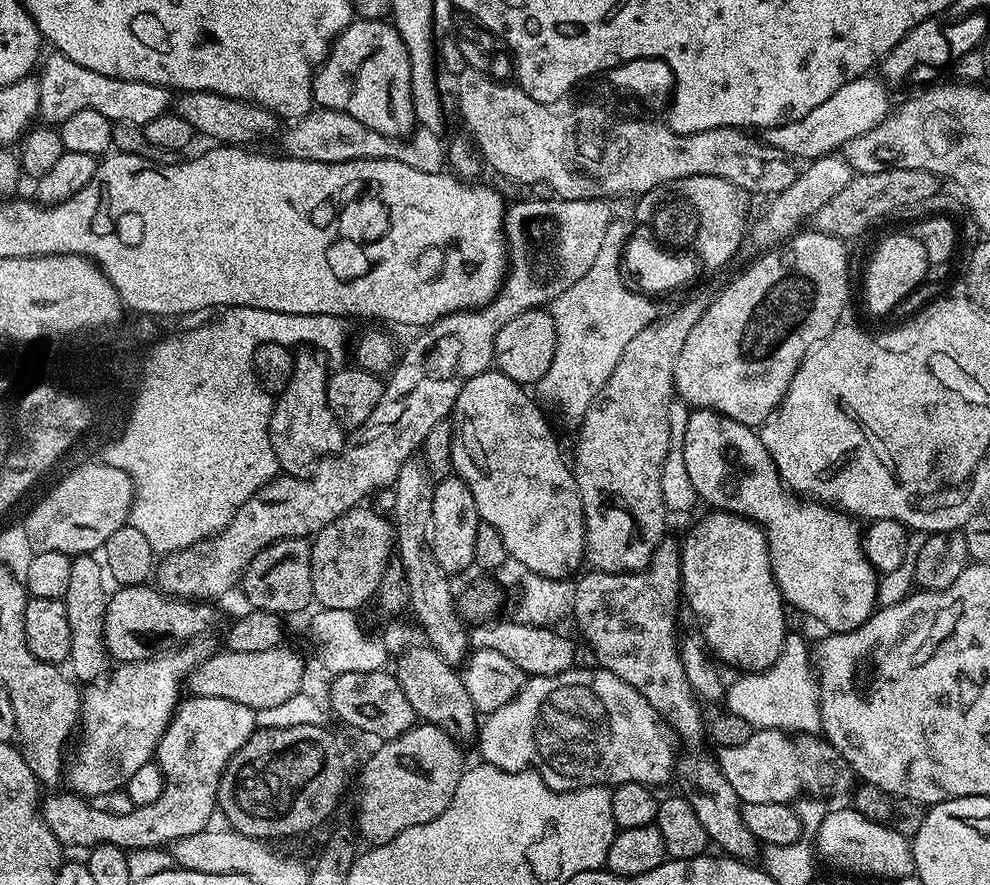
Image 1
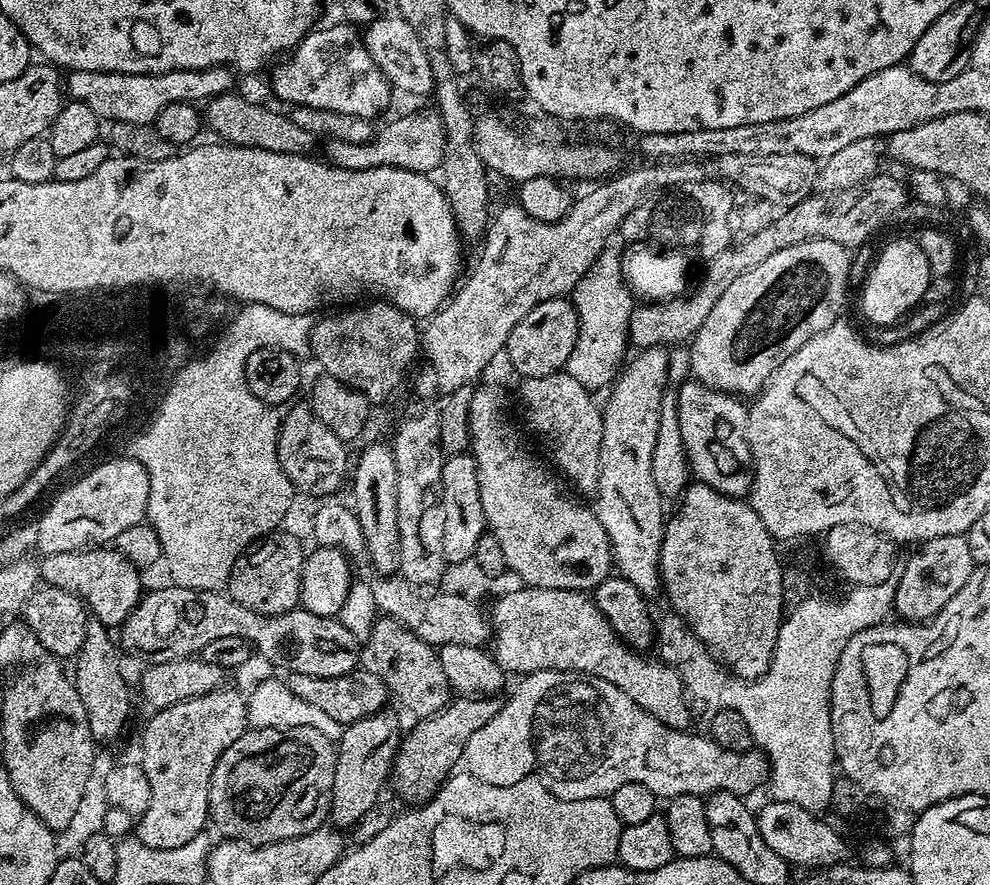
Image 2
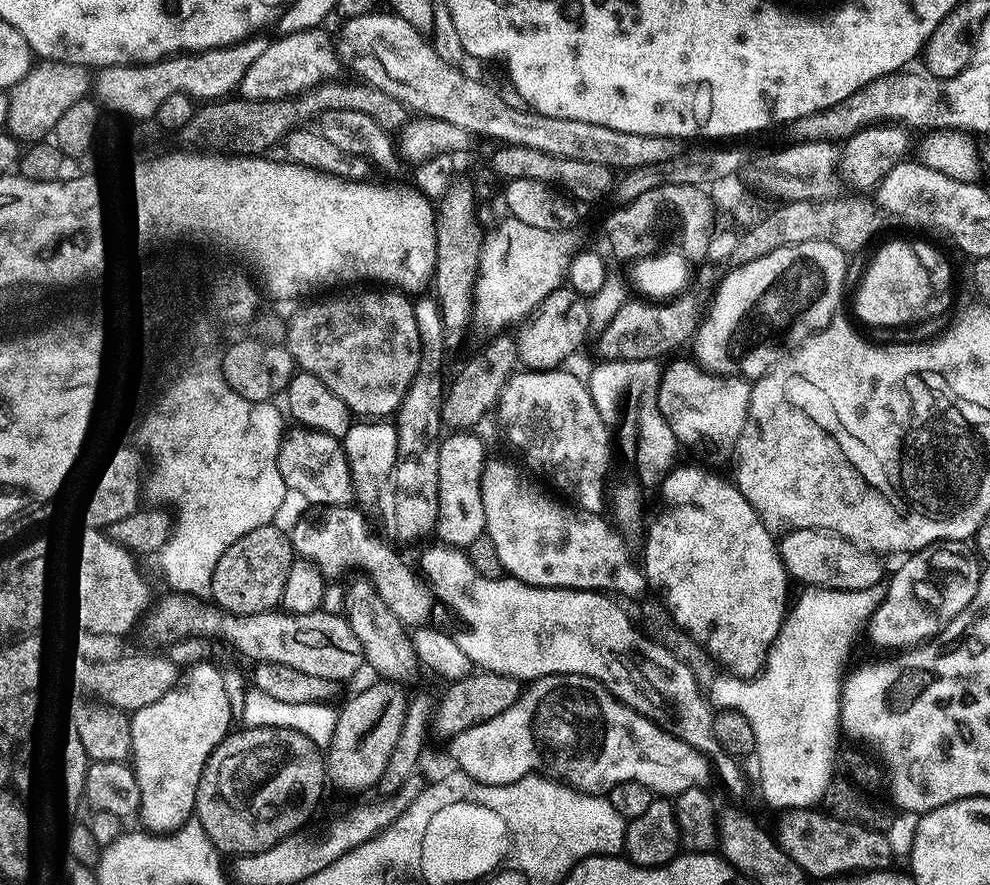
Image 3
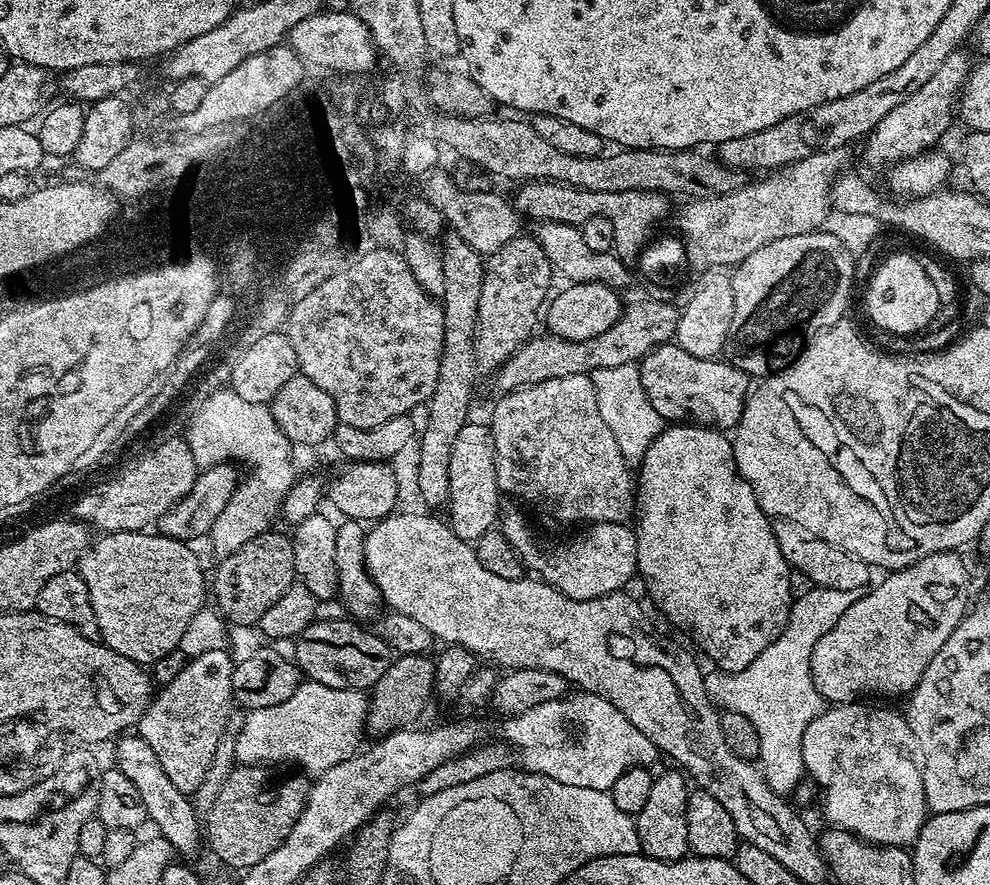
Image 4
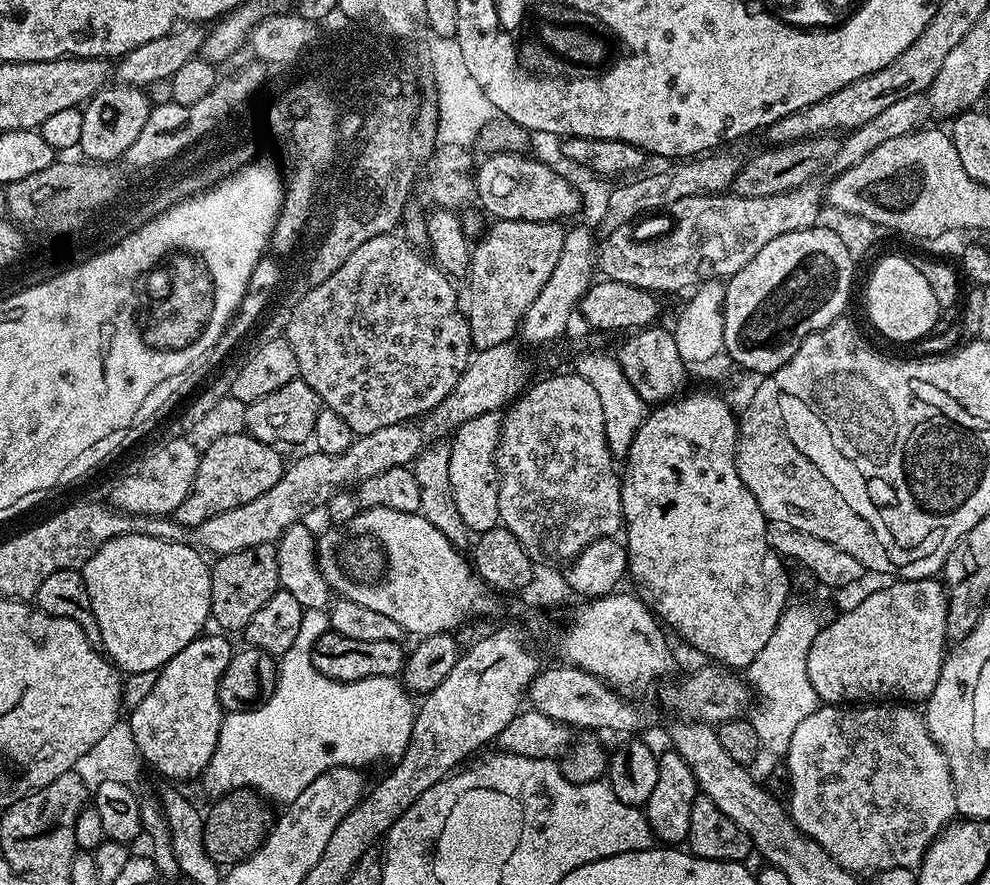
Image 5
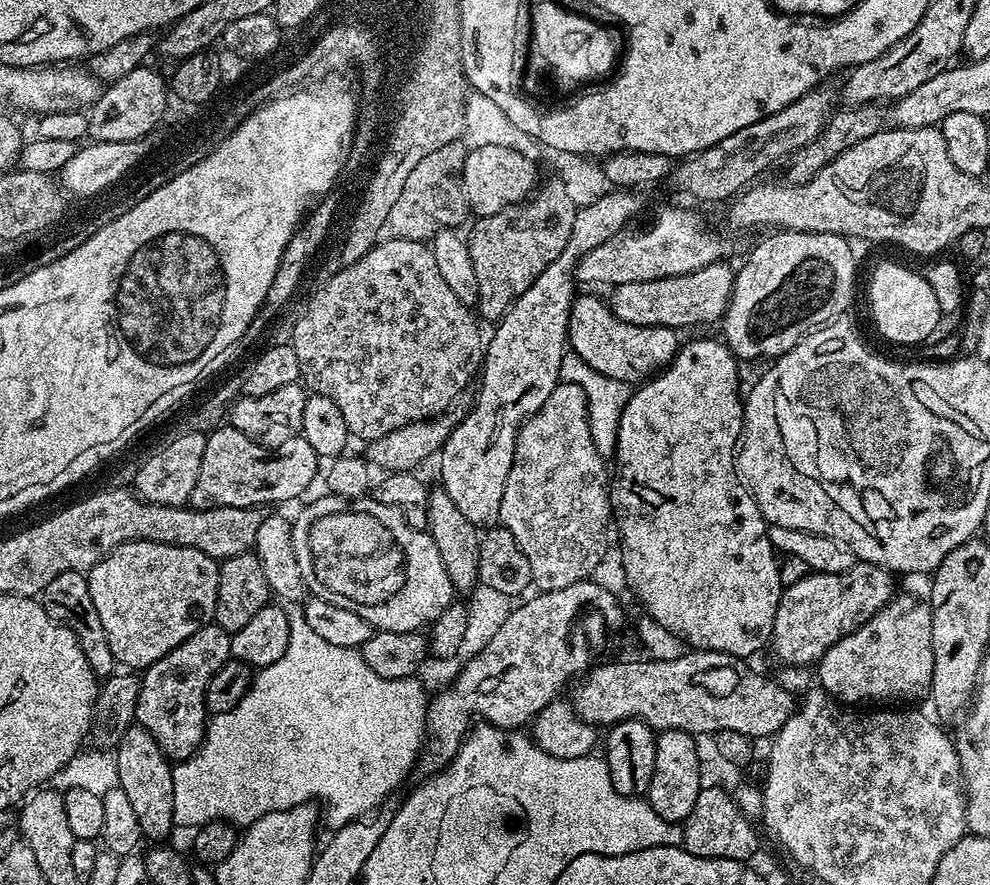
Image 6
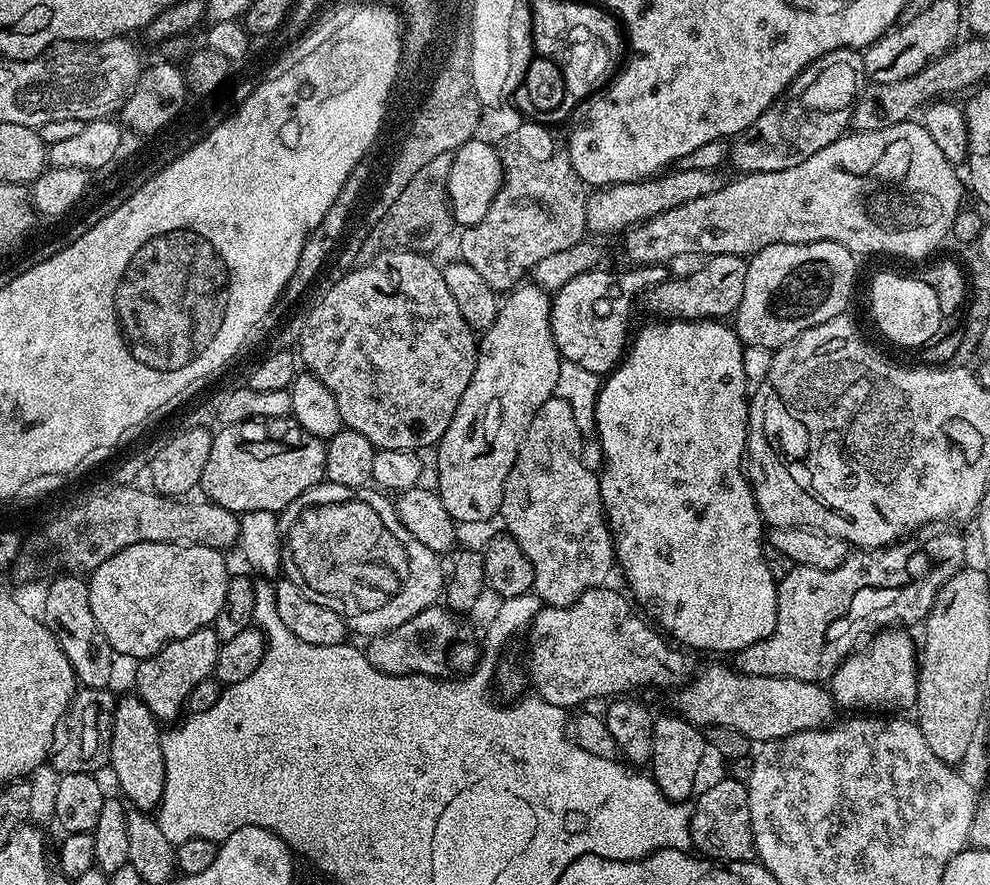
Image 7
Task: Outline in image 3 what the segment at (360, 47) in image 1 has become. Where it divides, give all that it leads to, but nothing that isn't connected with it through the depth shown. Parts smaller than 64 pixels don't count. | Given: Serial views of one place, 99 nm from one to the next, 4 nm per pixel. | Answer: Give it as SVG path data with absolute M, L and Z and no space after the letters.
M309 30L306 32L289 32L281 35L281 40L273 39L265 48L262 54L252 65L250 70L242 78L238 89L239 95L246 100L285 100L288 96L299 96L308 88L314 88L317 84L331 80L337 75L338 58L335 49L330 45L322 30Z

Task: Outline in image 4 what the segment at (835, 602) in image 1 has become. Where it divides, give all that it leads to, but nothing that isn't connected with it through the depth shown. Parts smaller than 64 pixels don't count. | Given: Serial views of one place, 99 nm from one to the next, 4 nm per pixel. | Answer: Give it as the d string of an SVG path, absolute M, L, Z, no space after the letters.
M676 342L658 346L639 361L638 367L642 390L646 390L650 406L658 410L665 422L687 422L697 426L732 430L740 421L744 401L750 395L748 373L738 370L724 358L694 357Z

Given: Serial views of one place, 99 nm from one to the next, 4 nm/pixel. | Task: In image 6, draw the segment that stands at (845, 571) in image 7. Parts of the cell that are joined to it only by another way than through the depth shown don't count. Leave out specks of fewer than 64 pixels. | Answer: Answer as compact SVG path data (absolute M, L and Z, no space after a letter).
M858 562L842 574L804 574L801 580L785 587L780 594L778 614L772 627L770 652L784 666L812 666L834 646L840 628L854 626L862 618L870 619L874 608L883 607L894 596L893 573L876 564Z

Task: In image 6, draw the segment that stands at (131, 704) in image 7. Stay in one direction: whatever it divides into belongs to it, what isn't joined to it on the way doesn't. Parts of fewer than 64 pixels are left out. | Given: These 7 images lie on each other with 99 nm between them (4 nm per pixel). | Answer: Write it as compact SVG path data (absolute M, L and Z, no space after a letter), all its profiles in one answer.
M132 725L121 733L118 748L114 750L116 757L119 787L125 791L126 798L133 806L138 817L141 835L150 842L164 842L176 823L174 814L174 784L171 763L164 752L154 742L154 738L139 725Z

